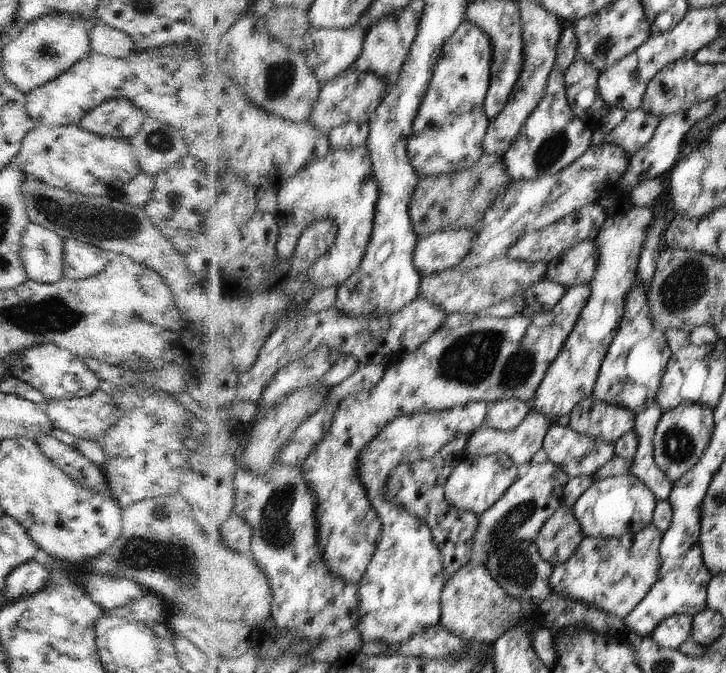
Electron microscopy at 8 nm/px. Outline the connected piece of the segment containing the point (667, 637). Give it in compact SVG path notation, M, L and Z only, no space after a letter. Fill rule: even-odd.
M679 614L667 618L652 634L658 646L678 650L680 645L691 640L694 618L691 615Z

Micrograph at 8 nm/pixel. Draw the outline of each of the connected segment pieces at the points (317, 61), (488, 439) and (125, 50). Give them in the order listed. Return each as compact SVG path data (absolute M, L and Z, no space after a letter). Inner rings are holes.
M358 24L350 28L314 28L306 36L306 58L318 80L334 81L360 60L369 30Z
M532 407L518 429L504 432L484 425L468 438L465 448L466 460L486 455L491 451L504 452L506 457L510 456L522 470L529 467L532 460L541 456L543 438L551 424L550 418L536 412Z
M99 21L96 23L96 28L92 28L90 32L90 46L93 52L108 57L126 58L138 51L129 34Z

